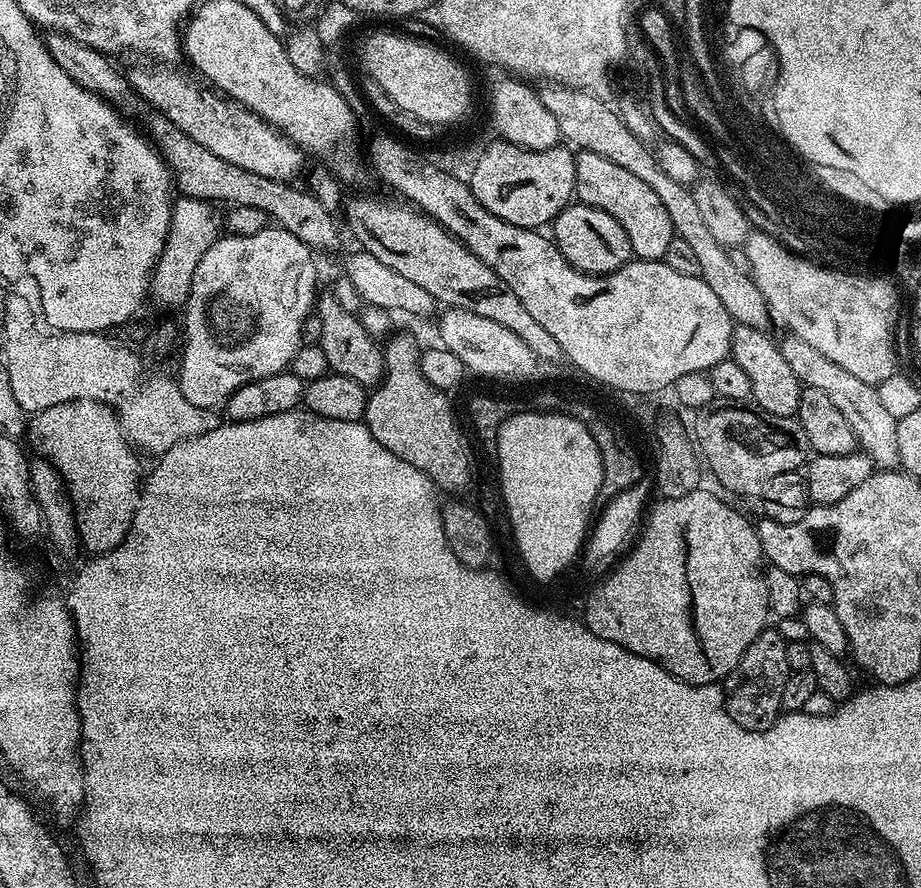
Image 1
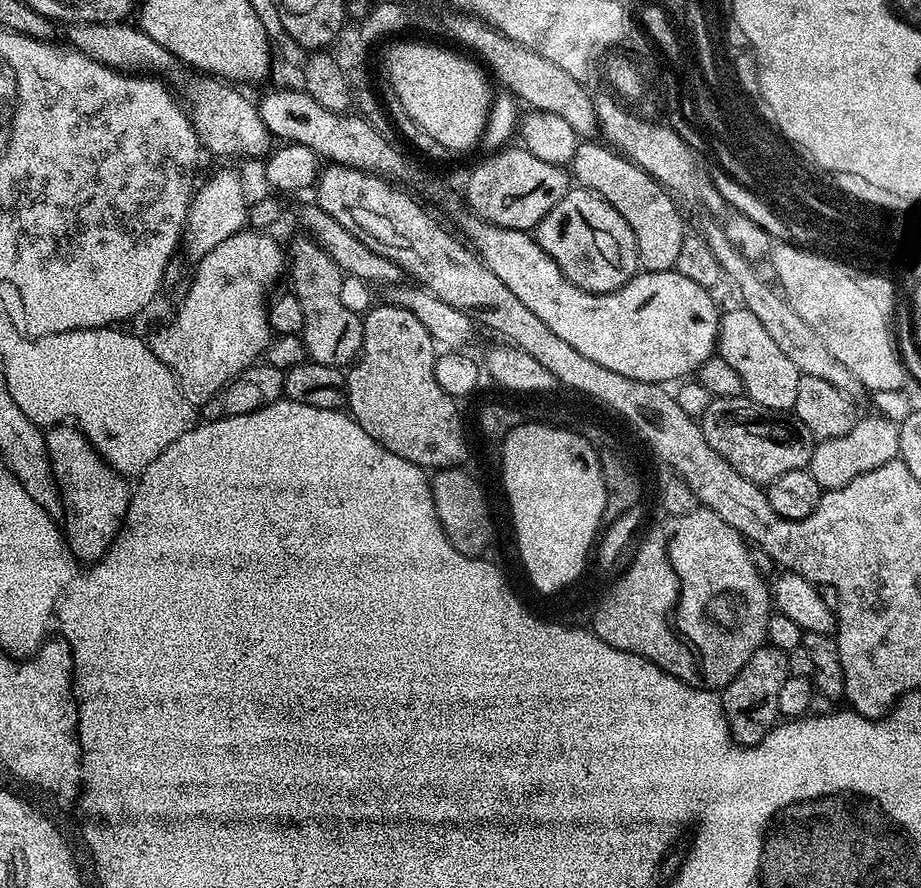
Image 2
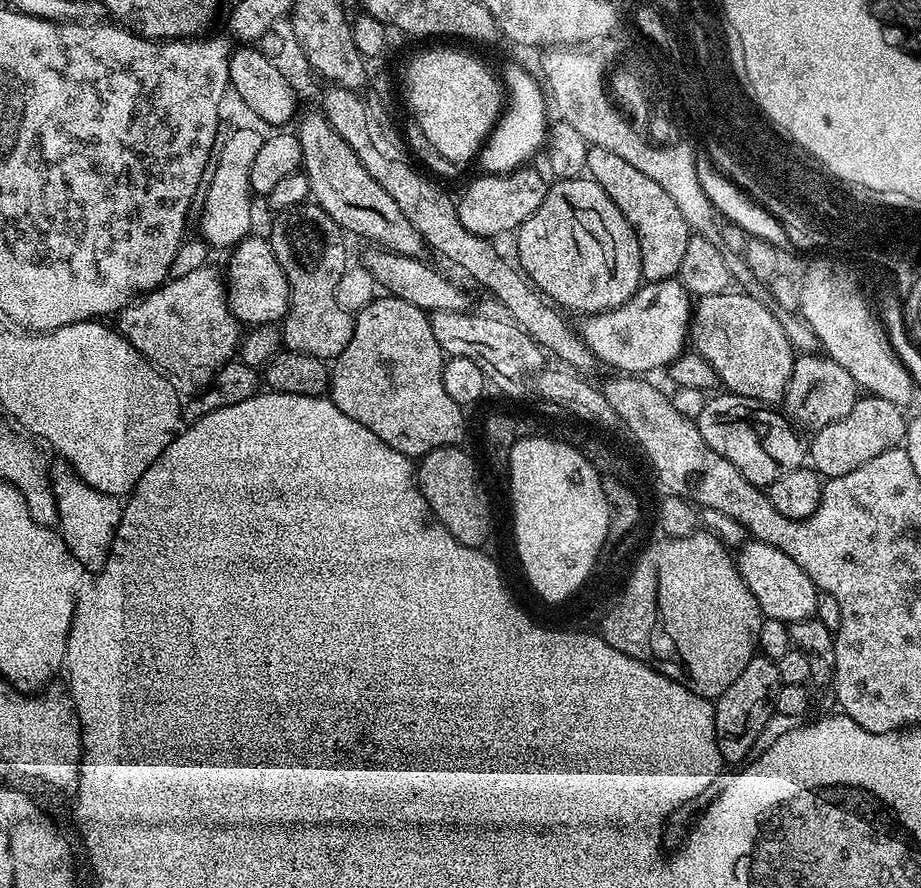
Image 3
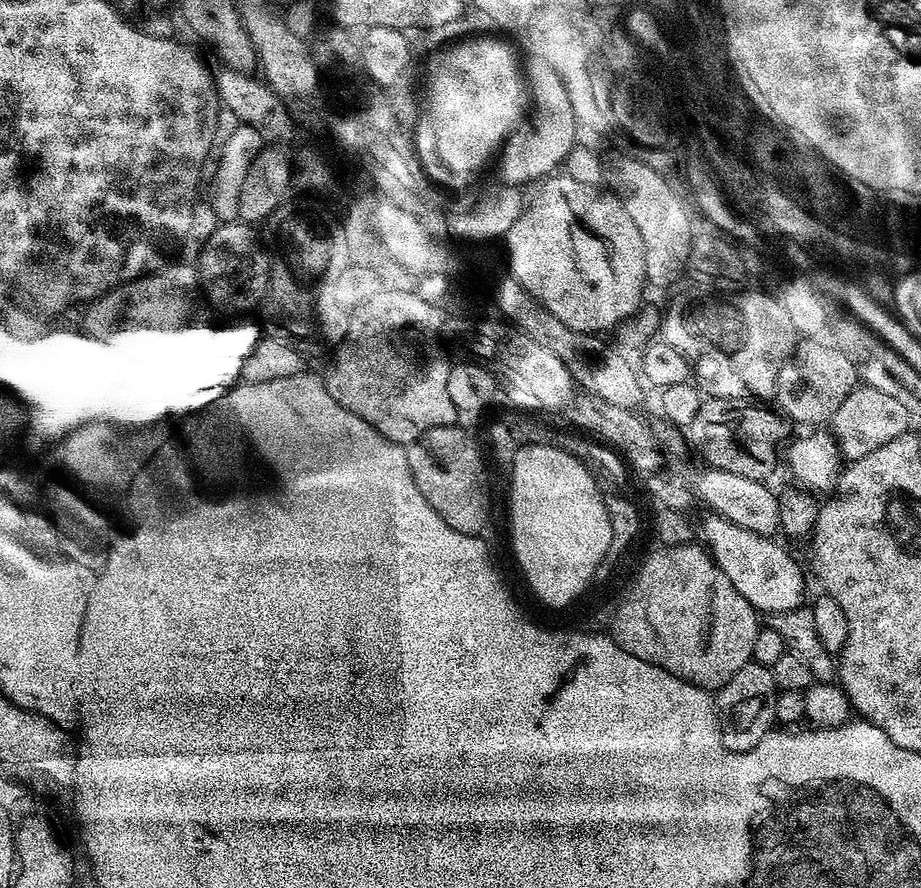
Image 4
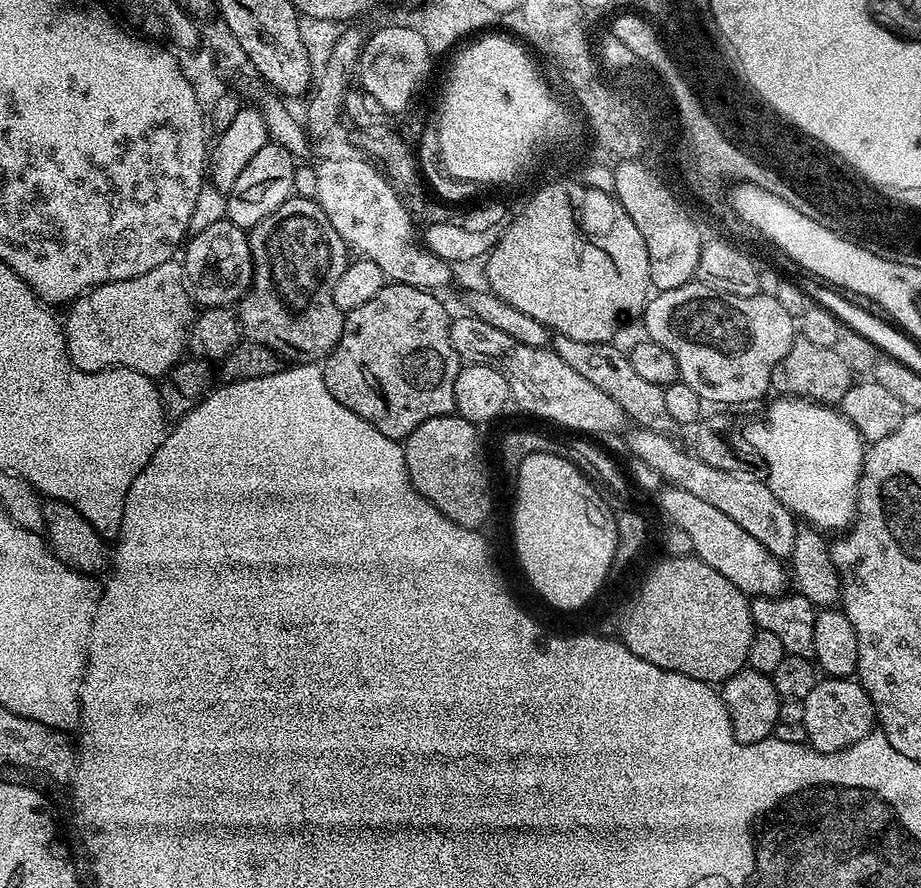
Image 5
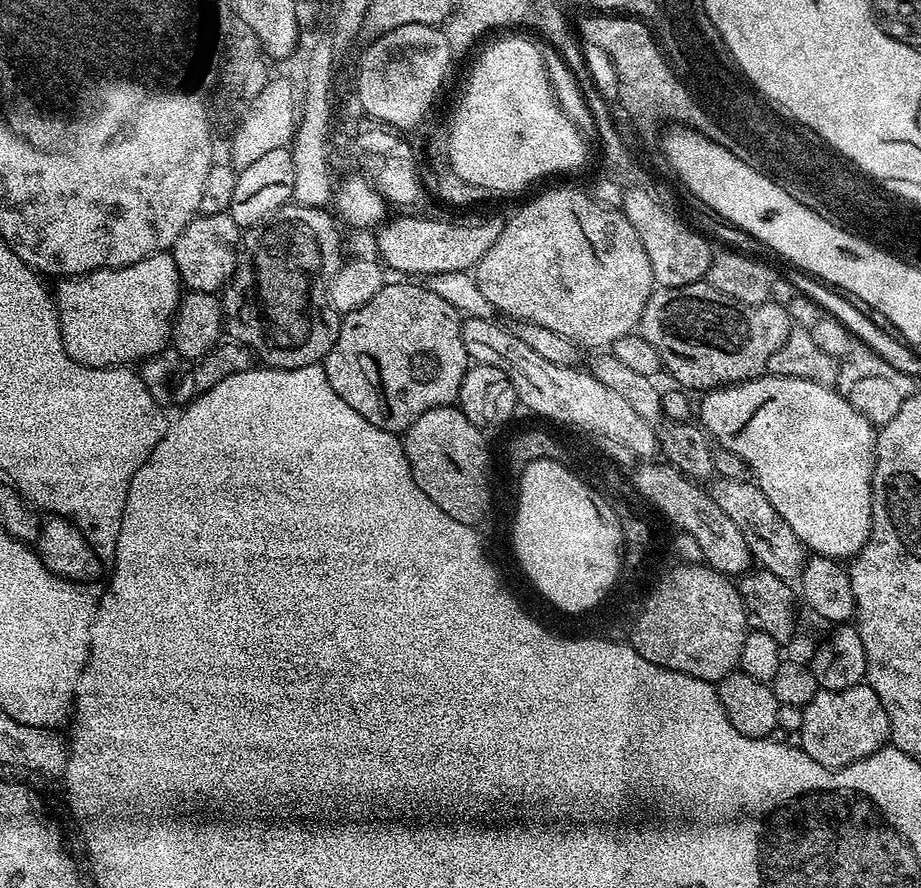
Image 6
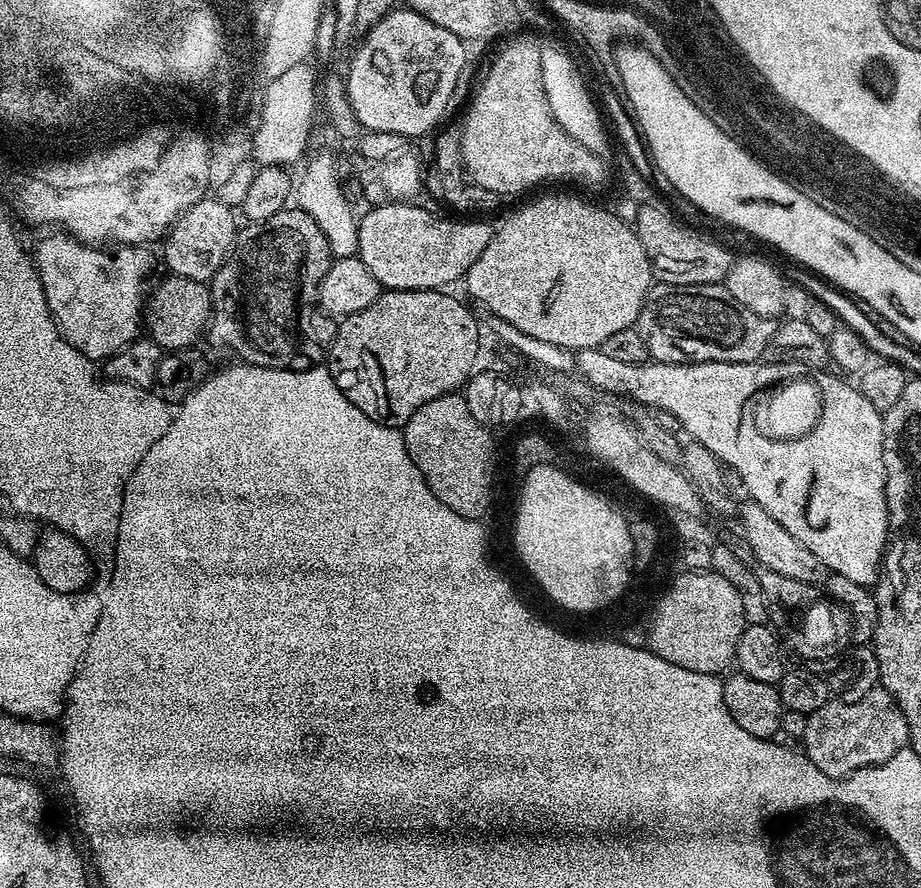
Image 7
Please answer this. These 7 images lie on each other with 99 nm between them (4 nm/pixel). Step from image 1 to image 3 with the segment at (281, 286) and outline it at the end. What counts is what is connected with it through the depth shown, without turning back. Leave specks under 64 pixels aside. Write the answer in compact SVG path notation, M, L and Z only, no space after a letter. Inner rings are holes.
M192 268L185 276L169 279L167 283L139 297L131 306L119 313L119 327L136 350L144 349L171 371L193 382L207 382L212 375L237 355L242 339L242 325L228 305L225 281L212 268Z

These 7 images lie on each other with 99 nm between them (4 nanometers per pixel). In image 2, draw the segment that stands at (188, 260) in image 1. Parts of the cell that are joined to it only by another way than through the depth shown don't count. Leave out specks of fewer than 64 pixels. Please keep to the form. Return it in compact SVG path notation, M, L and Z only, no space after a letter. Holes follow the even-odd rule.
M220 168L202 184L192 193L192 205L188 208L188 220L184 224L182 237L182 252L192 262L198 262L210 254L210 250L226 242L226 238L245 231L249 223L250 200L244 197L244 180L234 169Z

